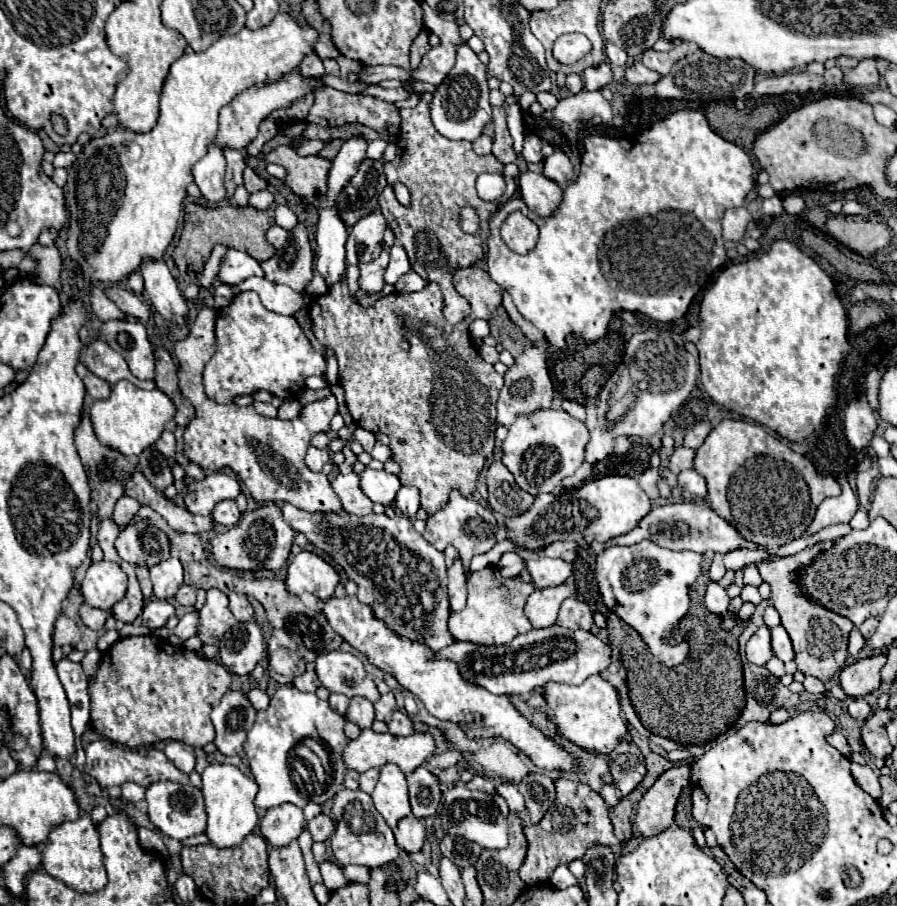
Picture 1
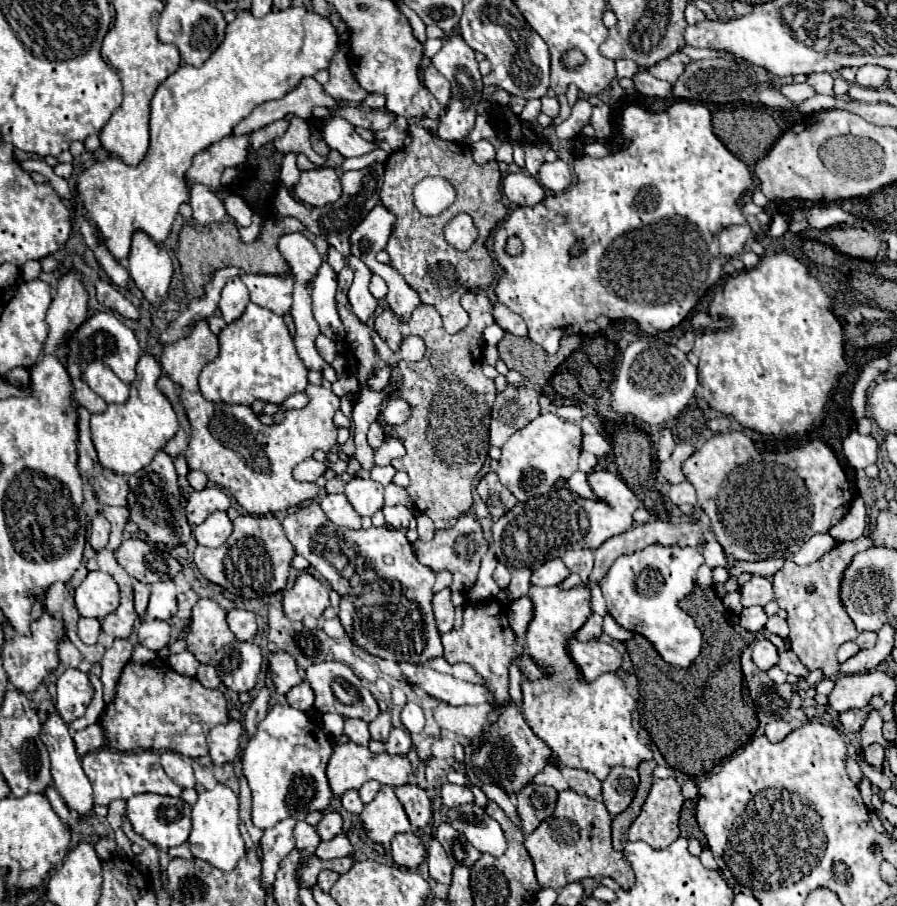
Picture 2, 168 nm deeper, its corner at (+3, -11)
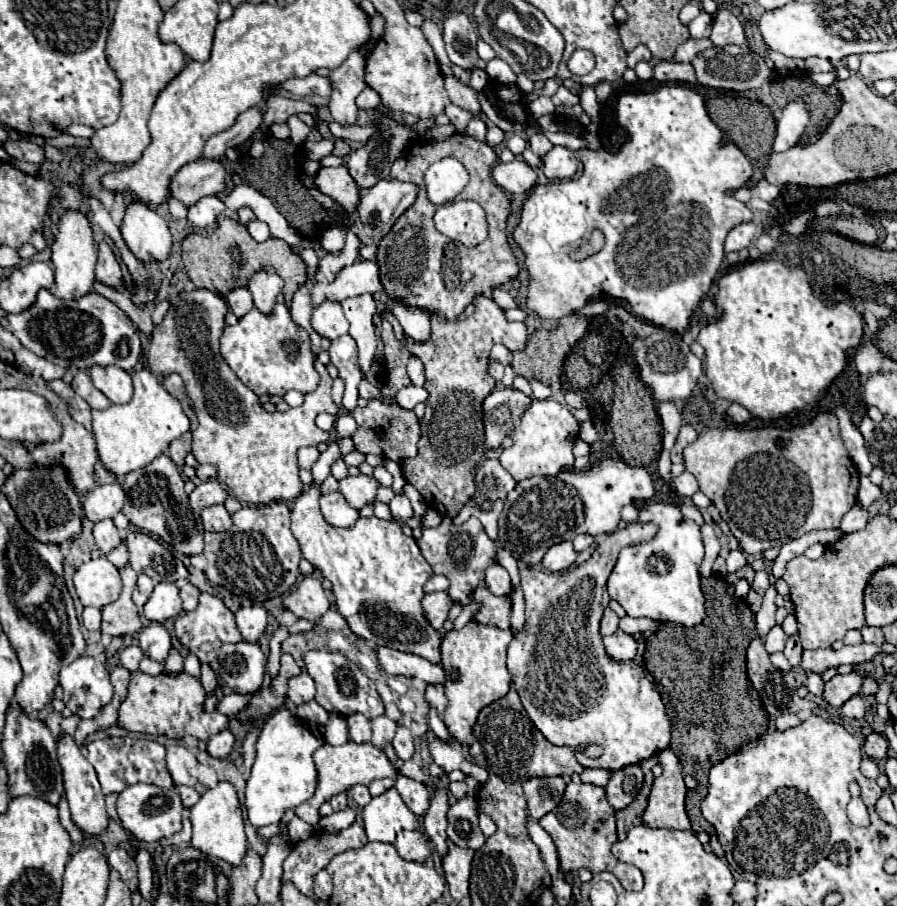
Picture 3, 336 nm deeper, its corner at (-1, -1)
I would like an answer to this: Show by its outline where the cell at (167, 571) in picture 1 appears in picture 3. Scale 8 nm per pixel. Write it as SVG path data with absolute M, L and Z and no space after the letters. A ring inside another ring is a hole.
M162 582L154 588L152 596L144 604L144 616L150 622L166 622L168 618L174 618L182 612L182 600L178 594L176 584Z

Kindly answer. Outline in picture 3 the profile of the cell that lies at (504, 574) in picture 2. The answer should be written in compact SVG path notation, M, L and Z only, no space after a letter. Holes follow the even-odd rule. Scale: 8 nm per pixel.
M494 564L486 570L486 586L494 596L508 596L510 594L510 576L506 568L500 564Z

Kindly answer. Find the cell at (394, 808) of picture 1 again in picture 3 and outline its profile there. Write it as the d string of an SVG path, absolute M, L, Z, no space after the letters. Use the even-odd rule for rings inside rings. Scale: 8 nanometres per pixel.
M390 788L384 794L372 798L372 802L364 806L362 818L364 818L366 836L370 842L394 844L396 834L400 830L418 828L416 816L410 814L410 810L402 802L396 788Z

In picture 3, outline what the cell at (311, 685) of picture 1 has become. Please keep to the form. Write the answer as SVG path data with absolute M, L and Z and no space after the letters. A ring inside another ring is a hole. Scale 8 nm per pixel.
M302 670L298 676L290 678L288 682L288 698L300 706L304 702L310 702L316 694L316 688L314 688L314 680L308 676L306 670Z

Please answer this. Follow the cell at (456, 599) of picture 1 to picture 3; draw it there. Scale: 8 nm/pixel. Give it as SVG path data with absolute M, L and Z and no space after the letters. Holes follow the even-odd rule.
M430 592L424 594L422 598L422 610L426 614L426 620L430 622L430 626L434 626L436 630L442 628L442 624L448 618L448 610L450 610L450 598L446 592Z

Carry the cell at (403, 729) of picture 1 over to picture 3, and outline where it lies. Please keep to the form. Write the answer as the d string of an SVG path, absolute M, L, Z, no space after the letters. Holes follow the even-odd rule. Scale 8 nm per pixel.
M402 724L398 726L396 736L392 740L392 746L394 746L394 750L396 750L400 760L410 760L412 758L414 742L412 742L412 734L410 734L410 730L406 726L402 726Z

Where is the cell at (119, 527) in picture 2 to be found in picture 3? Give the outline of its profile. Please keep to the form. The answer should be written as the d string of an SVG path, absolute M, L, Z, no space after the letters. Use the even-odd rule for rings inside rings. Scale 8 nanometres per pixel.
M118 482L100 484L90 494L82 498L84 516L92 522L100 522L106 518L114 518L124 504L124 490Z

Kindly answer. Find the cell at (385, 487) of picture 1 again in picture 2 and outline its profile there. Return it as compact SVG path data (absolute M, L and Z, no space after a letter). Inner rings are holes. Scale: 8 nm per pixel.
M352 478L346 484L344 494L360 516L374 516L378 510L384 508L384 486L370 478Z

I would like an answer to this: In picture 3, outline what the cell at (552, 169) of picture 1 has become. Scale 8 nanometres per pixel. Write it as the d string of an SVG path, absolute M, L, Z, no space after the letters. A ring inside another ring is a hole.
M554 146L542 158L542 172L550 180L566 180L566 178L572 178L576 174L576 170L578 170L578 158L566 146Z

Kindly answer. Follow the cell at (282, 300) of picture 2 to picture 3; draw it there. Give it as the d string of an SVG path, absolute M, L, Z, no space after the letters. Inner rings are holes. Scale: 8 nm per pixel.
M264 270L256 272L248 282L248 290L252 294L254 306L262 314L270 314L274 304L284 300L282 286L284 286L284 280L276 272L264 272Z

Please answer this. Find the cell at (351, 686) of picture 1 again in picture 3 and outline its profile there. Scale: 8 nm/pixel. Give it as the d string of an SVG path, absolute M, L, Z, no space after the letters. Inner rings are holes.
M314 650L314 652L304 654L304 664L306 664L306 672L316 682L314 700L326 712L330 712L330 714L334 712L340 716L350 716L350 714L358 712L358 714L364 714L368 720L384 714L384 704L382 704L380 694L376 692L374 682L354 662L350 662L344 654L330 652L330 650Z

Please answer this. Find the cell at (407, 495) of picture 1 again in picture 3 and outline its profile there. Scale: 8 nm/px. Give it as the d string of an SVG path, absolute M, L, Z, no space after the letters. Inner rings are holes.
M400 494L400 496L394 496L392 498L392 502L388 504L390 506L390 510L392 510L392 516L394 516L394 520L396 522L406 522L408 518L412 518L412 506L410 506L410 500L404 496L404 494Z

